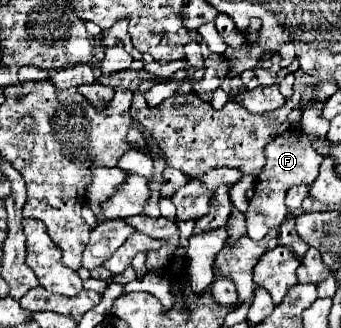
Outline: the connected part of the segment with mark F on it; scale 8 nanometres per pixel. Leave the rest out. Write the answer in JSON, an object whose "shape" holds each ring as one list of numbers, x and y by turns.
{"shape":[[288,129,266,145,266,165,256,179,256,187,254,187,256,193,250,199,250,205,246,211,246,223,248,223,248,237,250,239,260,241,268,233,268,229,278,227,288,217,286,203,284,203,286,191,298,183,310,185,318,177,320,163,322,163,322,155,318,155,314,151,312,141,300,129]]}

